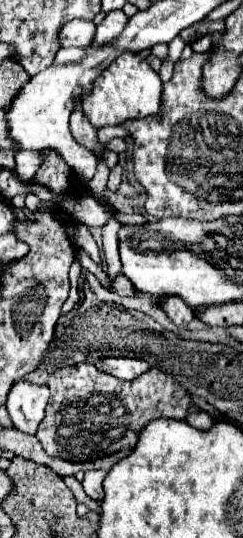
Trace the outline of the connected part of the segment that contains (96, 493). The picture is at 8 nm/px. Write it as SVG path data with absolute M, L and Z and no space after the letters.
M88 471L84 475L84 481L82 481L82 487L86 491L86 495L94 501L102 501L104 497L104 489L102 489L102 481L106 477L106 471Z

